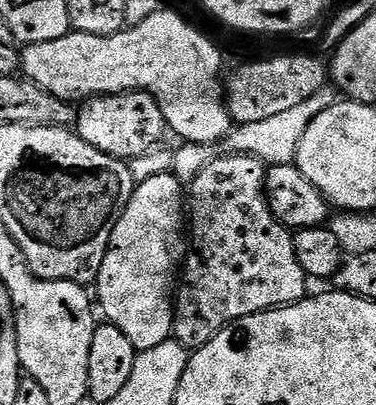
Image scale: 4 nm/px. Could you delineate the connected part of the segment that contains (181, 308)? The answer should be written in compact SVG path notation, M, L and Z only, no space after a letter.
M223 153L205 165L189 184L189 250L181 264L181 278L178 280L177 290L173 295L175 304L173 338L176 343L186 347L188 352L204 347L206 343L213 341L213 337L217 337L217 333L221 333L221 329L225 329L241 317L249 317L253 313L261 313L262 311L272 311L274 307L287 307L290 303L299 303L302 299L308 298L307 283L309 284L309 276L301 269L301 261L297 261L295 239L292 232L284 227L281 221L277 221L277 217L273 217L273 213L269 209L267 196L263 190L266 180L267 167L262 160L255 159L251 155Z

